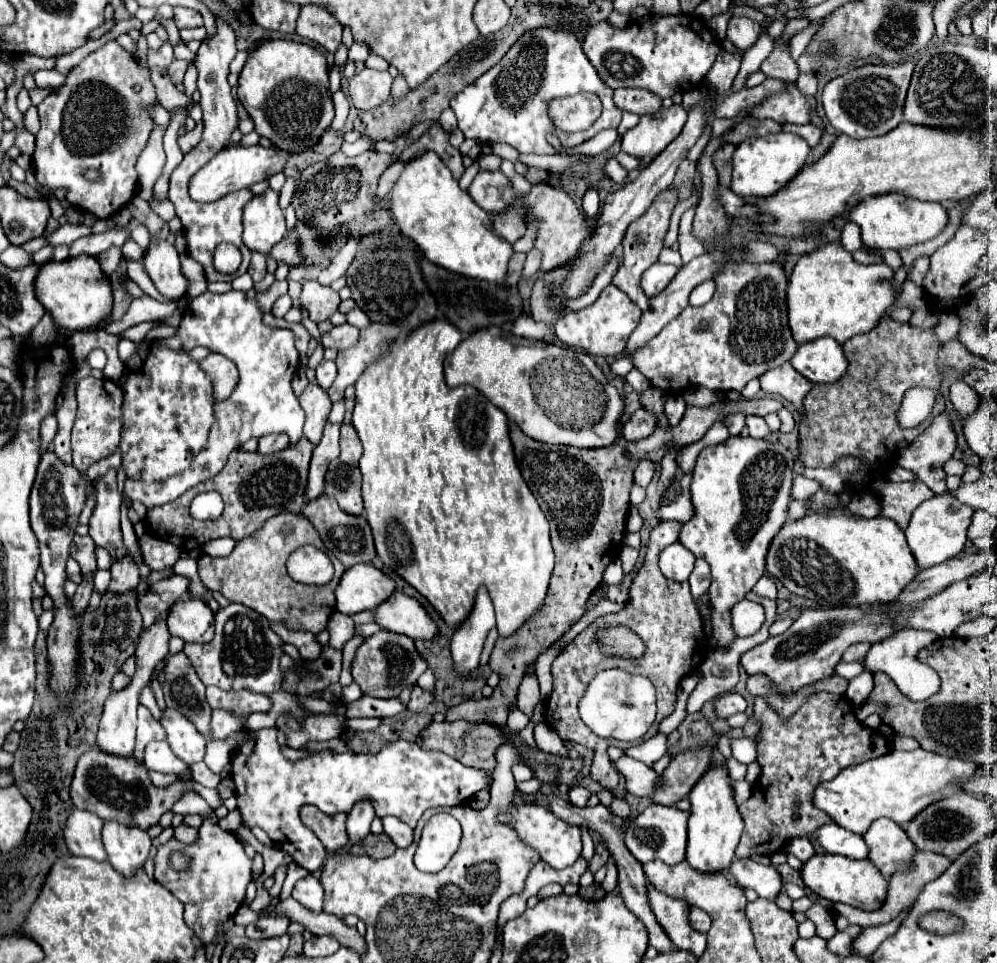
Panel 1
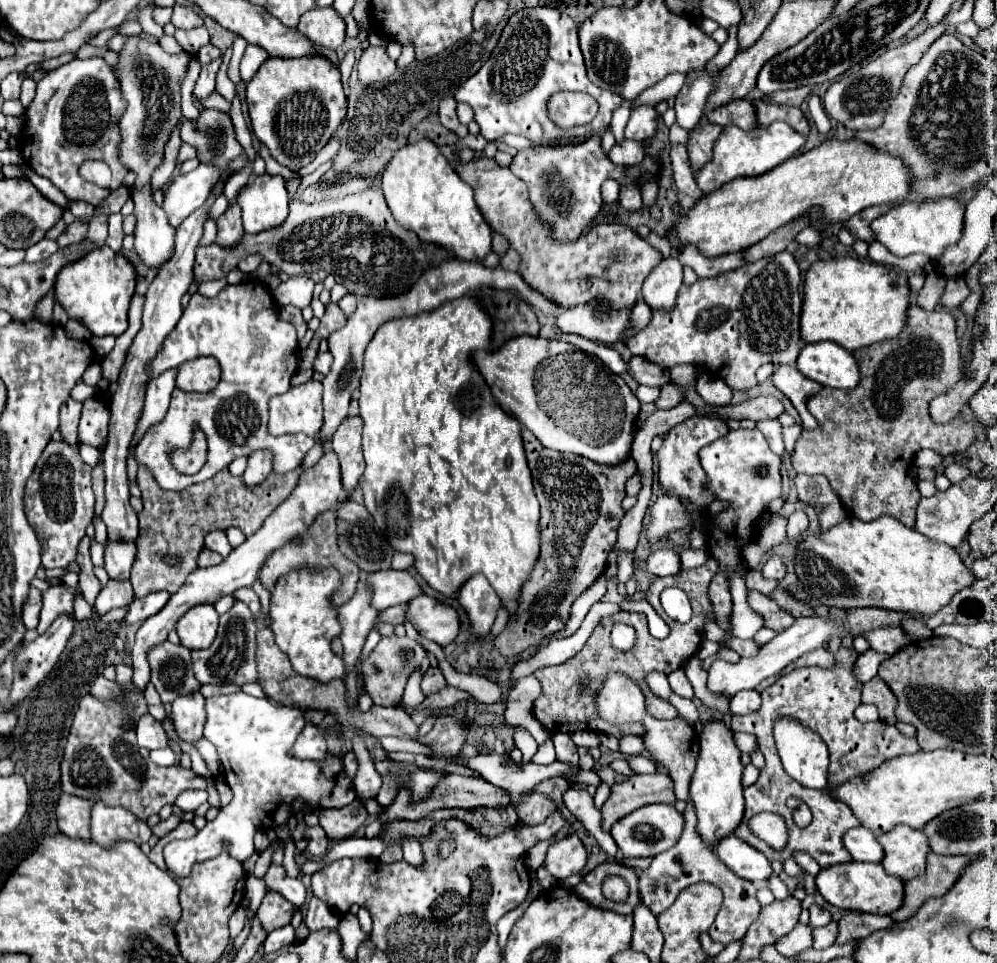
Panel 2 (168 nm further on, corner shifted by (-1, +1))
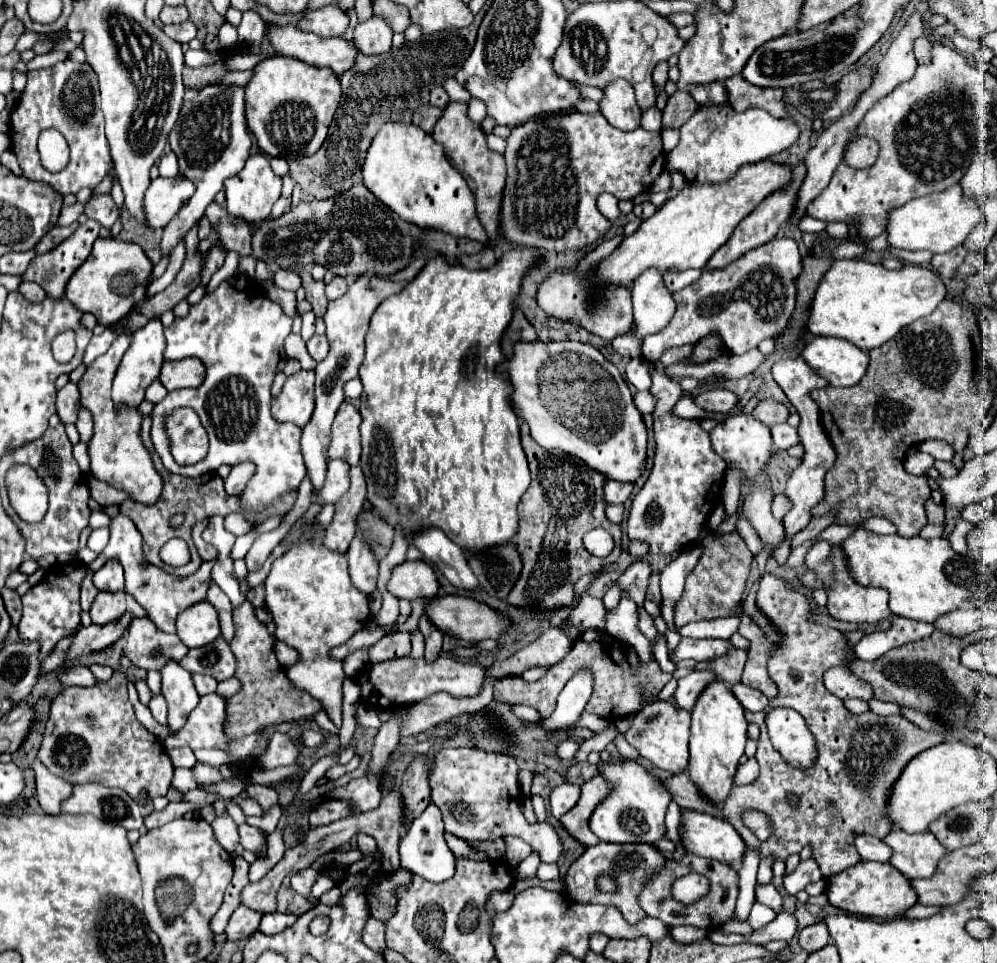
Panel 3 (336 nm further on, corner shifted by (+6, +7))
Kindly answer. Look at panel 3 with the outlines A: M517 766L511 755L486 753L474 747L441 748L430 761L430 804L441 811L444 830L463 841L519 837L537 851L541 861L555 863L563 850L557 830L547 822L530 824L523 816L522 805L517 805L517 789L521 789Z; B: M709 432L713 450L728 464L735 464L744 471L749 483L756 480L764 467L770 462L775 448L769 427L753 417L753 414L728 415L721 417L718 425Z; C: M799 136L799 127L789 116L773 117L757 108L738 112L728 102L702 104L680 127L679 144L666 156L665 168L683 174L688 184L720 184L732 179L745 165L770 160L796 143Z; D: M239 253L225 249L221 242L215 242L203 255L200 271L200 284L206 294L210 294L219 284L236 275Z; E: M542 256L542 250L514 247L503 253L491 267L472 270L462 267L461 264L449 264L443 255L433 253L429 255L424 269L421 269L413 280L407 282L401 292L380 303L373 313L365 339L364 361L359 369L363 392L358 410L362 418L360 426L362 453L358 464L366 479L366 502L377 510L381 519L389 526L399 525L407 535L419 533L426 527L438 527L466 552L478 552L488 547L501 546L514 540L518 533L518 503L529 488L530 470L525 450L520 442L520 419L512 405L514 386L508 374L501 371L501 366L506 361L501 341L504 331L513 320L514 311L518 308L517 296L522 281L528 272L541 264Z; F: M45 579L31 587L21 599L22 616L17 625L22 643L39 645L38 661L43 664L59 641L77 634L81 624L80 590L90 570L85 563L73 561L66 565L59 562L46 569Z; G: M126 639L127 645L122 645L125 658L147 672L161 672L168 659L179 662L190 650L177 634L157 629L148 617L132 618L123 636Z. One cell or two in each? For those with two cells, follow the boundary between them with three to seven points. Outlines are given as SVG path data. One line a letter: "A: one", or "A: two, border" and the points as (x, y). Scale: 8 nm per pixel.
A: one
B: one
C: one
D: two, border (228, 250), (222, 265), (203, 285)
E: one
F: one
G: one

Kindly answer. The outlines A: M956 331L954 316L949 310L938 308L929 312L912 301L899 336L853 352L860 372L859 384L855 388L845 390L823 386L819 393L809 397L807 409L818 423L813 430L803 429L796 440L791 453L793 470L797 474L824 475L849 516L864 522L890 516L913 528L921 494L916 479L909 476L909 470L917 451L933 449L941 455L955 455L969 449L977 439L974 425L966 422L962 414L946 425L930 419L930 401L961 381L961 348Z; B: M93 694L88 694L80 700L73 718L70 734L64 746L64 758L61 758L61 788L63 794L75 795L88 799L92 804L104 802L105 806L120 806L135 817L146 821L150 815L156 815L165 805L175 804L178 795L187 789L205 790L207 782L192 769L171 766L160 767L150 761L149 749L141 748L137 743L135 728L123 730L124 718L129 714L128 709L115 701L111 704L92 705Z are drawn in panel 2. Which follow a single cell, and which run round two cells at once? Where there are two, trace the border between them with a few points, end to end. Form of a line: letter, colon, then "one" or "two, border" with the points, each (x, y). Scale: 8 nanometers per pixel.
A: one
B: one

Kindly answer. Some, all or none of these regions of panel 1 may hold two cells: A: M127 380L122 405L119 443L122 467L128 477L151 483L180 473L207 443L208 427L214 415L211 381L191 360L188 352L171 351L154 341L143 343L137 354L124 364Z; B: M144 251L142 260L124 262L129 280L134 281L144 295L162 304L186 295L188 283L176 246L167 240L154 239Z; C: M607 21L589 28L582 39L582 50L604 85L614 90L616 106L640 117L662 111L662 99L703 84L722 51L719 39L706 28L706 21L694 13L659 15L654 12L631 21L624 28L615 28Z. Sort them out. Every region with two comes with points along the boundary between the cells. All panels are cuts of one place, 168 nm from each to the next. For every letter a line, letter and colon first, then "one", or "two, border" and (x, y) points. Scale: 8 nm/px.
A: one
B: two, border (140, 260), (146, 275), (153, 285), (171, 299)
C: two, border (614, 90), (617, 87), (639, 87), (657, 93), (662, 98)

